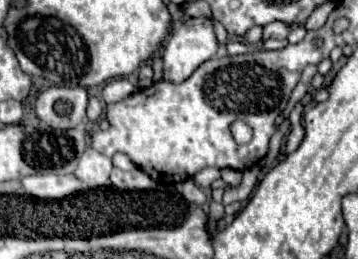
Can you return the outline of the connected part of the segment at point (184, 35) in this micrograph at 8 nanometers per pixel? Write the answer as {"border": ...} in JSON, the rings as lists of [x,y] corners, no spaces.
{"border":[[[212,18],[184,20],[164,44],[164,80],[184,82],[202,62],[214,58],[216,50]]]}

